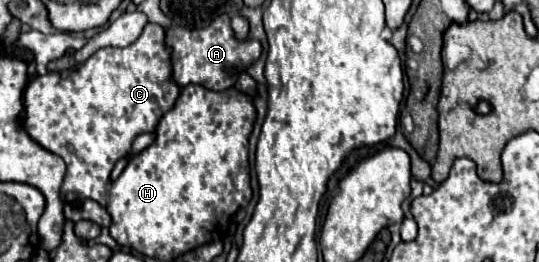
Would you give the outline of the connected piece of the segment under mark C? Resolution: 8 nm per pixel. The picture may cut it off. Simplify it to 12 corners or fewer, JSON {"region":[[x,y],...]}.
{"region":[[164,28],[24,94],[64,202],[106,206],[114,164],[180,96]]}

